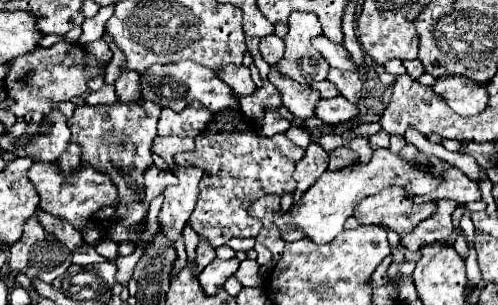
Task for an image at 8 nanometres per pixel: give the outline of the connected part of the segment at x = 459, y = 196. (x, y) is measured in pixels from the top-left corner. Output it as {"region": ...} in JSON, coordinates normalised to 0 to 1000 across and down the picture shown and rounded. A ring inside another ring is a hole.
{"region":[[[861,511],[861,525],[853,525],[853,538],[869,538],[869,557],[882,564],[882,577],[894,577],[894,603],[882,603],[878,623],[869,630],[869,643],[878,643],[878,656],[898,649],[898,656],[914,656],[918,669],[938,669],[938,662],[954,662],[966,649],[958,597],[942,590],[922,551],[906,544],[902,531],[894,531],[878,511]]]}

